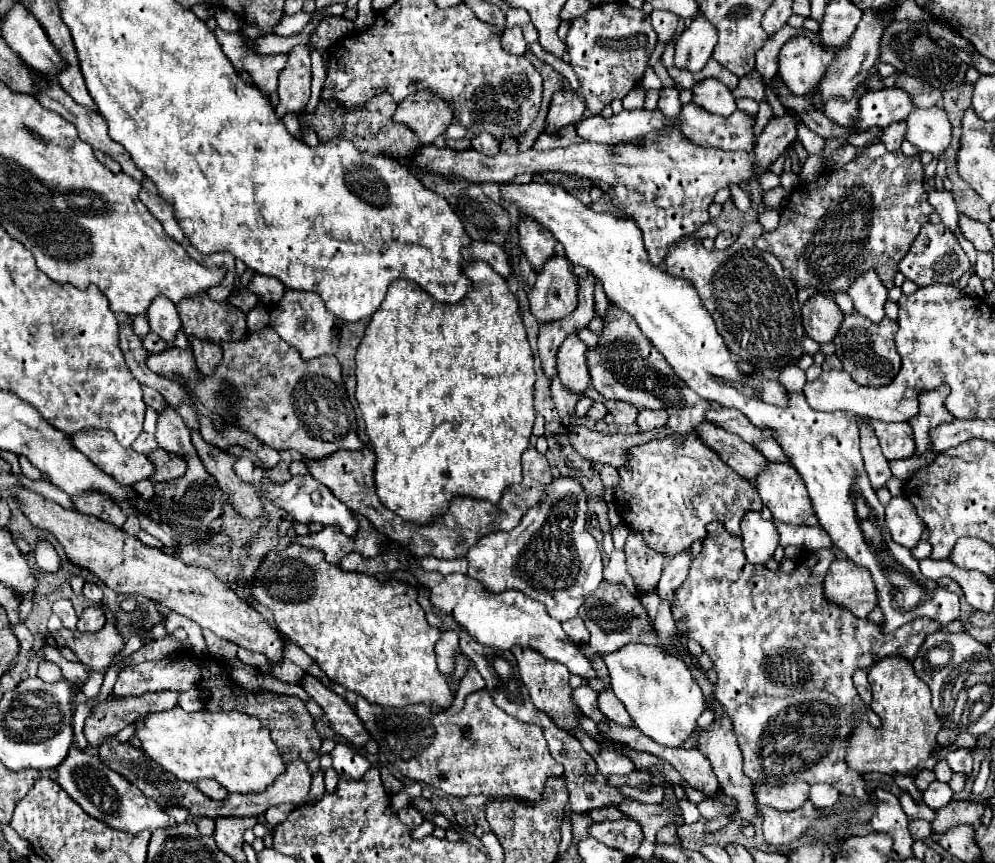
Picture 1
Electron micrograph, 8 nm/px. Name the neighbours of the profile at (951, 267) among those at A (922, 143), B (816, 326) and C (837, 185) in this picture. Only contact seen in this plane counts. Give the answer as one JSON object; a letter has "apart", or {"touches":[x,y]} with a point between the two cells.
{"A":"apart","B":"apart","C":{"touches":[910,247]}}

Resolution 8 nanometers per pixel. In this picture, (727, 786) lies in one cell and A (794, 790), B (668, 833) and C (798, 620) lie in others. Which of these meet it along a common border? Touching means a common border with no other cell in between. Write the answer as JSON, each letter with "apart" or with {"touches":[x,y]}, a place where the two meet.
{"A":{"touches":[755,796]},"B":"apart","C":{"touches":[739,749]}}

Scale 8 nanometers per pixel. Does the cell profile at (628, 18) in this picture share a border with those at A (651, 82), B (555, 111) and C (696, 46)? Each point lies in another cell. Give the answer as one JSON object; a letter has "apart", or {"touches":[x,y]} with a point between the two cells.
{"A":{"touches":[642,74]},"B":{"touches":[582,98]},"C":"apart"}

